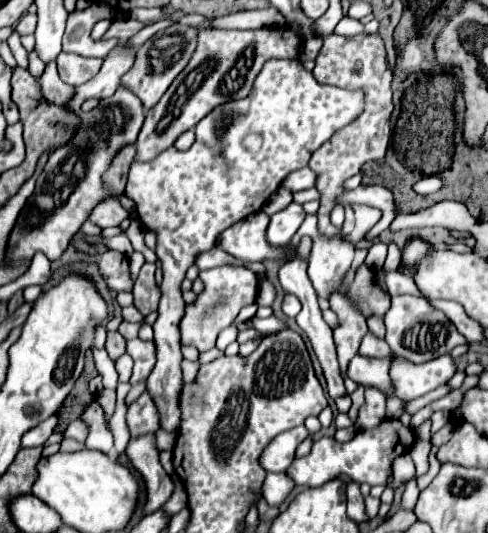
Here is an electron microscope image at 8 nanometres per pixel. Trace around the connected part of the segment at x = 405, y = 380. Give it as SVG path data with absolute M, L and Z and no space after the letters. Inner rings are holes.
M450 355L426 361L426 363L412 363L404 358L396 358L392 362L390 377L396 387L396 397L410 401L428 391L436 389L450 381L456 372L456 366Z

